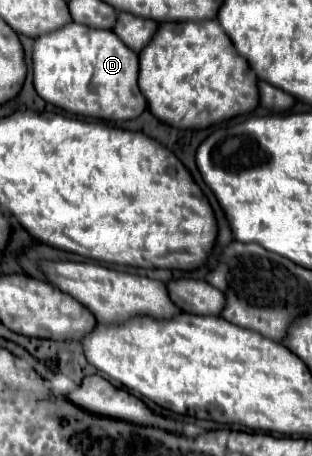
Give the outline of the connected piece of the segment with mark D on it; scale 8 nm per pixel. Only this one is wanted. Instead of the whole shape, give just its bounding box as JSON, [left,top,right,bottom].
[32,22,146,120]

